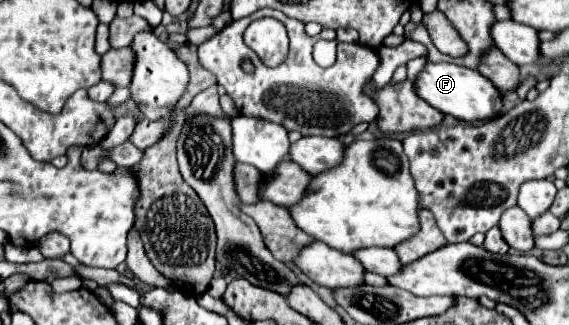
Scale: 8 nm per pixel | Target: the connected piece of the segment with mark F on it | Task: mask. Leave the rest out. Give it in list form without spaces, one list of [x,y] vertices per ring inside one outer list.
[[[428,62],[426,68],[416,78],[416,92],[418,92],[418,96],[422,96],[430,106],[440,110],[442,114],[450,114],[464,122],[492,120],[492,118],[500,116],[500,110],[502,110],[500,90],[494,88],[488,78],[480,76],[480,72],[458,66],[458,64]]]

